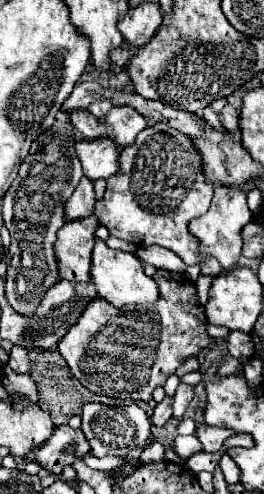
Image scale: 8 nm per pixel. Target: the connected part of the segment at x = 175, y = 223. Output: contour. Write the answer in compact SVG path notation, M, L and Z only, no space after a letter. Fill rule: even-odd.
M155 124L155 126L147 126L137 136L135 146L129 146L121 152L119 170L115 176L111 176L107 180L105 196L103 196L103 200L99 200L95 204L95 216L97 216L99 224L103 224L109 230L109 234L113 234L117 238L133 242L137 246L149 246L149 244L163 246L163 248L175 252L187 266L203 264L205 276L217 276L221 272L219 262L215 262L215 258L207 258L205 262L201 262L199 242L195 238L191 238L189 228L187 228L189 220L193 220L209 210L211 198L213 198L213 184L205 180L203 170L201 170L199 152L191 144L189 136L181 134L179 130L173 130L167 124Z

